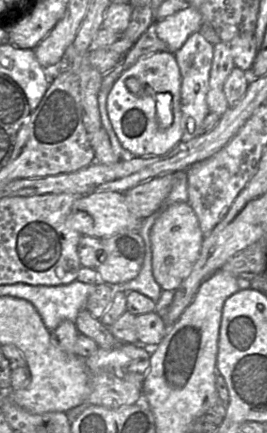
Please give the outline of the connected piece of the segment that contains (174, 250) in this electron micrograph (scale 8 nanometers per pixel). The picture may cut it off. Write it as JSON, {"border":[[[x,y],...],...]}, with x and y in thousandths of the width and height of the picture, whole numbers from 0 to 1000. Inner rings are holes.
{"border":[[[708,469],[633,476],[584,508],[562,533],[569,628],[607,670],[659,672],[738,603],[764,540]]]}

